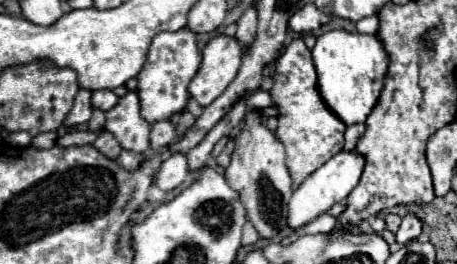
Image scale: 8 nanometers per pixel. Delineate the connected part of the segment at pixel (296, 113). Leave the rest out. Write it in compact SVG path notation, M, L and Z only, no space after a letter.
M294 38L276 60L274 86L270 94L278 108L276 136L286 146L286 166L292 176L292 188L296 190L308 174L312 174L318 166L322 166L328 158L344 148L346 126L340 122L340 118L336 118L336 114L332 114L332 110L328 110L320 98L312 52L306 48L302 38Z

